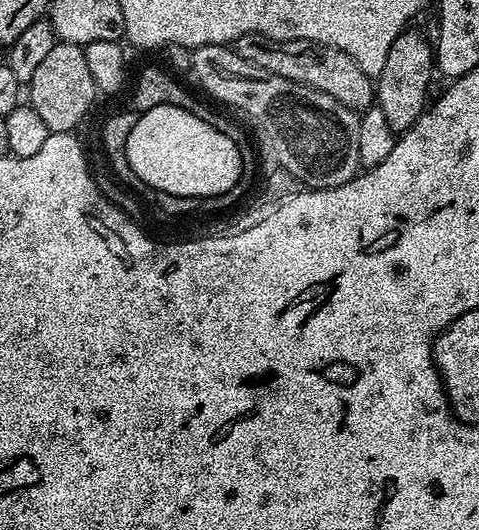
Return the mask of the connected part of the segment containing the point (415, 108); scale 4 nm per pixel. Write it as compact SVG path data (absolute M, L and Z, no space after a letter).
M406 27L394 39L386 55L386 64L375 78L375 104L386 115L386 123L398 135L404 133L424 113L429 104L428 84L434 78L434 45L413 27Z

